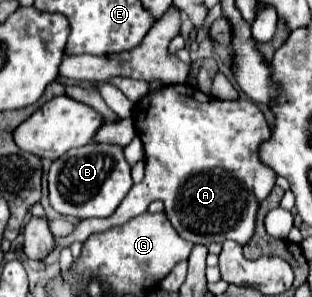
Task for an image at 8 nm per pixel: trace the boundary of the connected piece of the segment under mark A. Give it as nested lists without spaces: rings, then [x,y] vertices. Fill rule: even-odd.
[[[169,84],[157,92],[151,92],[147,94],[139,104],[135,104],[137,108],[133,108],[133,122],[135,122],[135,130],[143,142],[143,148],[145,148],[145,178],[141,184],[135,184],[129,194],[125,196],[125,200],[119,204],[119,208],[109,216],[109,218],[99,218],[99,220],[81,220],[77,230],[71,234],[71,236],[65,236],[65,238],[55,238],[55,248],[65,248],[65,246],[71,246],[73,242],[85,242],[91,234],[99,234],[99,232],[107,232],[111,230],[113,226],[121,226],[125,224],[127,220],[143,214],[147,210],[147,206],[153,202],[153,200],[163,200],[165,204],[165,214],[169,218],[169,222],[175,226],[175,230],[179,232],[179,236],[183,236],[185,240],[193,242],[193,244],[211,244],[211,242],[223,242],[223,240],[235,240],[239,244],[245,244],[251,236],[253,236],[253,228],[255,228],[255,212],[261,204],[263,198],[267,198],[267,194],[271,192],[271,188],[275,186],[275,172],[271,172],[271,168],[267,168],[261,160],[259,160],[259,144],[263,144],[263,140],[267,140],[267,136],[271,136],[271,128],[263,116],[263,112],[257,108],[257,104],[253,104],[251,100],[215,100],[215,98],[209,98],[205,94],[201,94],[197,88],[189,88],[187,84]]]

